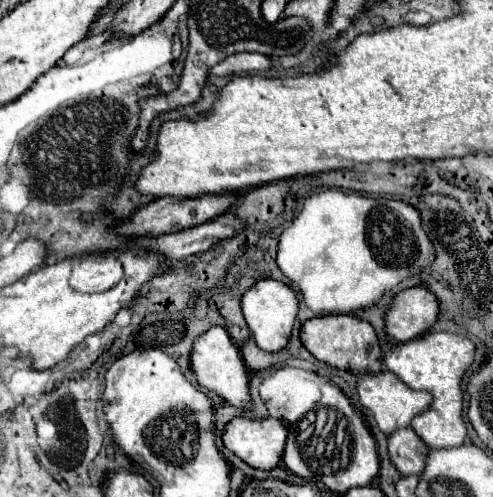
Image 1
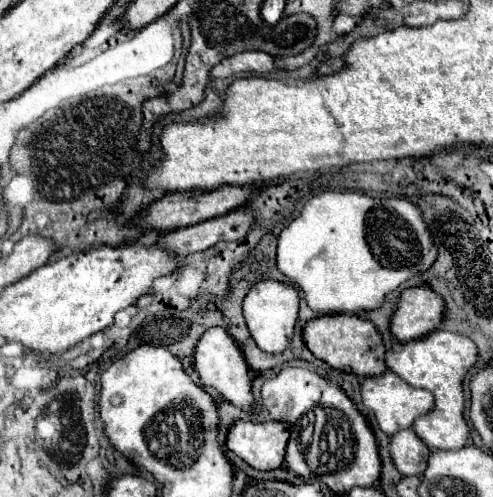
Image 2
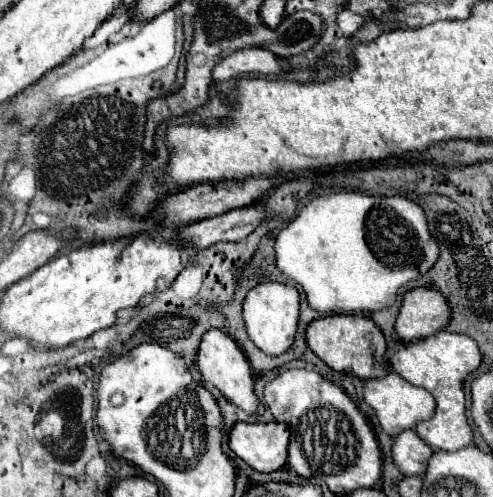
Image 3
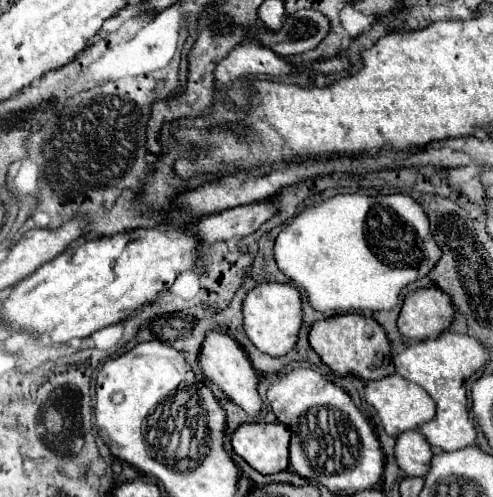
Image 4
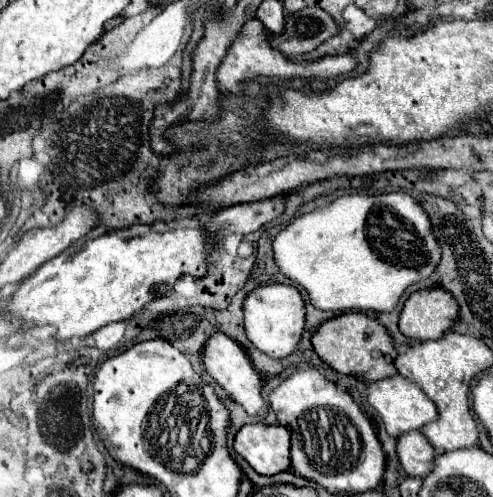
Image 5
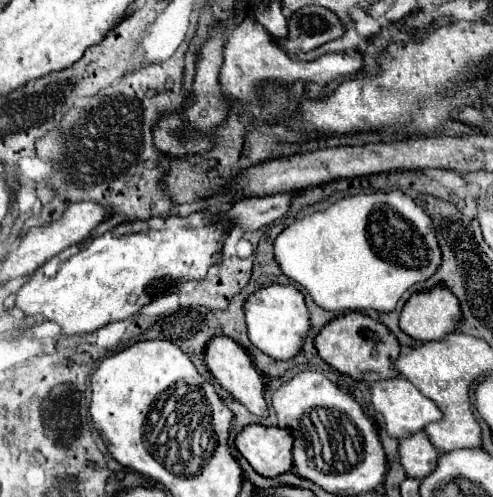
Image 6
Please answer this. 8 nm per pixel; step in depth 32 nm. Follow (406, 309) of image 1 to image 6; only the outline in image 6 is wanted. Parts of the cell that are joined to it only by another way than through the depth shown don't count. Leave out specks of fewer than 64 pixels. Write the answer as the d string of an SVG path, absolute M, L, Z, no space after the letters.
M448 288L416 292L400 314L400 328L414 340L444 340L460 322L460 304Z

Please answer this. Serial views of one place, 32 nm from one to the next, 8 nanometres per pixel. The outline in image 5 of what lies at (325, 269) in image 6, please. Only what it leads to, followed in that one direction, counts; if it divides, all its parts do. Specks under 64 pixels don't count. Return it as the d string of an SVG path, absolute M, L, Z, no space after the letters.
M404 192L378 196L348 194L292 220L274 240L274 260L286 278L308 292L312 306L318 310L334 314L368 310L390 312L410 284L434 272L440 262L440 252L426 212L412 196Z

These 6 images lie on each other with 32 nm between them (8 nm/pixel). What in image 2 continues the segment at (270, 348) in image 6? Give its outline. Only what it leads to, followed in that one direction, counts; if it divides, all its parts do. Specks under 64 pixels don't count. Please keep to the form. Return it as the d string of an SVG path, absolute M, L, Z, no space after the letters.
M276 280L256 282L244 298L244 318L246 326L256 342L256 346L268 354L280 354L292 340L294 324L298 318L298 292L292 286L286 286Z

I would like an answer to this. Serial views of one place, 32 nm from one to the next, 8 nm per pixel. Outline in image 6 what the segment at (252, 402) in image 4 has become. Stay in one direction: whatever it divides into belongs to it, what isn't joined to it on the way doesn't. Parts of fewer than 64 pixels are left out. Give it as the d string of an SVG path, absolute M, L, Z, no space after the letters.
M218 334L214 336L208 344L206 344L206 350L204 350L204 358L206 358L206 368L208 372L218 380L218 384L228 390L232 394L234 400L242 402L248 412L256 414L256 416L262 416L266 418L268 416L268 406L266 406L266 400L262 396L262 390L264 390L264 376L258 372L258 368L254 366L252 358L248 356L248 352L238 344L234 342L232 338L224 336L224 334Z

